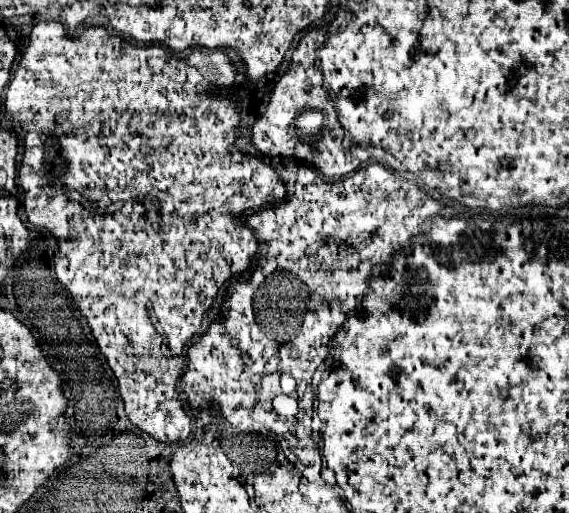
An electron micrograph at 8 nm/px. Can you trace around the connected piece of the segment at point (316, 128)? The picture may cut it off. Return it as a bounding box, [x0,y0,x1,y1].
[296,111,324,136]

